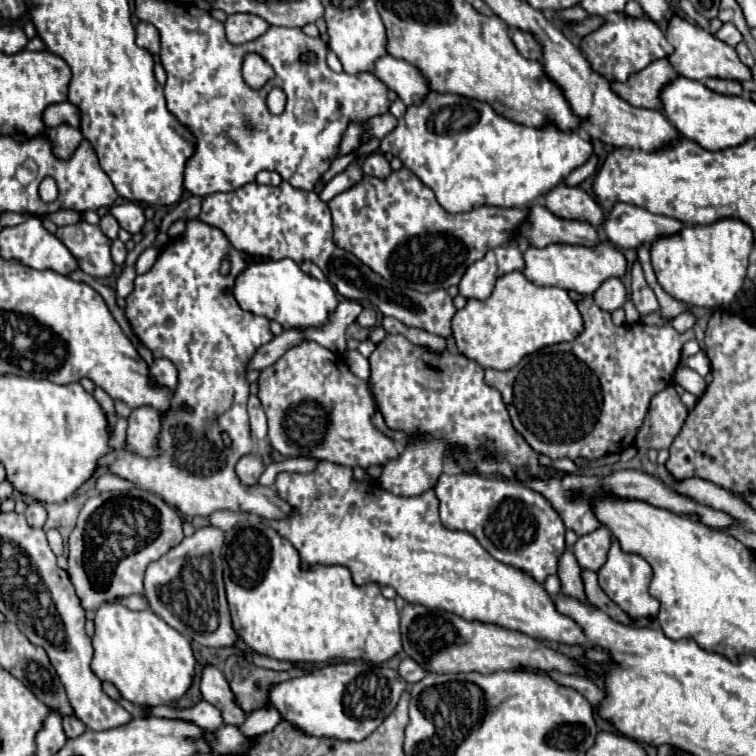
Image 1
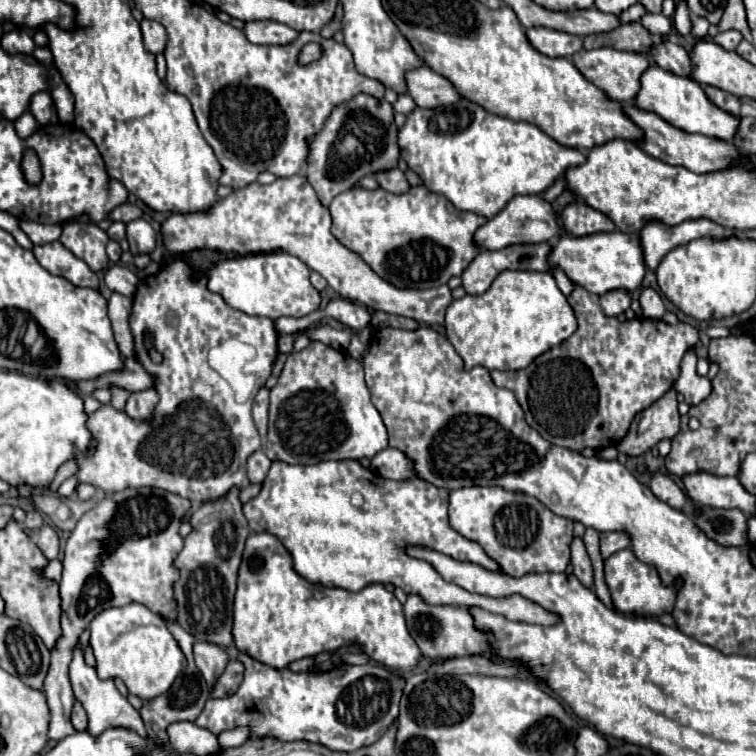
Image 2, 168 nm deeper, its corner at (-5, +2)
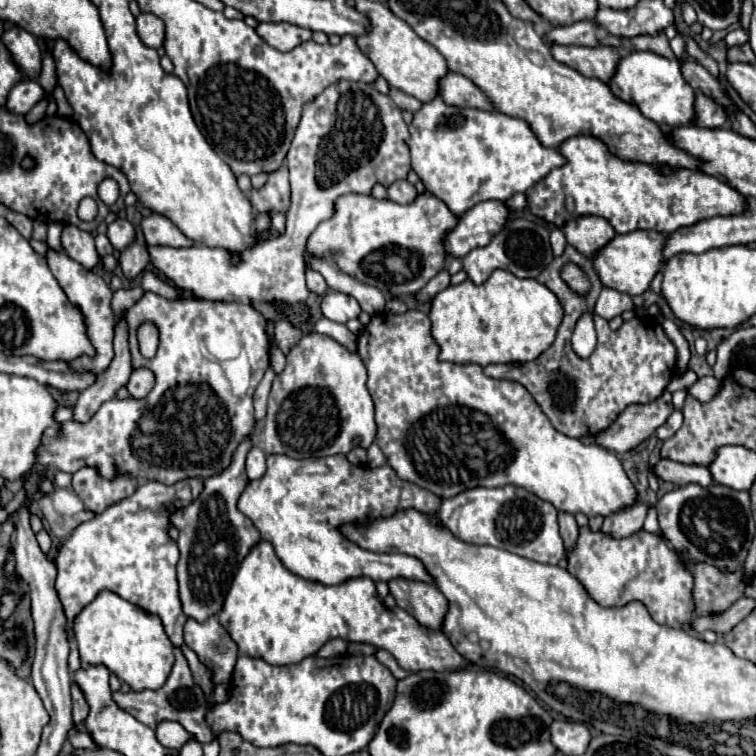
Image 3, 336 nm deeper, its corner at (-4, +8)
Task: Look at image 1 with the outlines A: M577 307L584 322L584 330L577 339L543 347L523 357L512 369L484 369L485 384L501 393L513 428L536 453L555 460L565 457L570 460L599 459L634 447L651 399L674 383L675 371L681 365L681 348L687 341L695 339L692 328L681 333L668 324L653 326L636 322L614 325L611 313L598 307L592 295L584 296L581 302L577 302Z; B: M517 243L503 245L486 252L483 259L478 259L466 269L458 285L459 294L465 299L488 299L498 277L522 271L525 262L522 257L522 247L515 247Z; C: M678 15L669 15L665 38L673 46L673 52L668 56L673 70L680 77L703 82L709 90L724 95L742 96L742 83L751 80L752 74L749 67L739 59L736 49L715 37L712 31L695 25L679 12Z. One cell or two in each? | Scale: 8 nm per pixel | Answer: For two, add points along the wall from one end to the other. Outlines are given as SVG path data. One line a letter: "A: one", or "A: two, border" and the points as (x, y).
A: one
B: one
C: two, border (702, 81), (712, 76), (732, 78), (740, 82)

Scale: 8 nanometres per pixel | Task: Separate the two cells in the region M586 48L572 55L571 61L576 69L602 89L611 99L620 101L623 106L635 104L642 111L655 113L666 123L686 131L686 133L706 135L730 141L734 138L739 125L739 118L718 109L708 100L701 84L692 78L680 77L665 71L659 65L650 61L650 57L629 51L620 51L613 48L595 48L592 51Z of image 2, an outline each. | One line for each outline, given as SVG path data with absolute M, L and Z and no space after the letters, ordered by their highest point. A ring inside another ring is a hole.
M586 48L579 53L572 55L571 61L576 69L590 81L596 85L598 89L602 89L611 99L620 101L623 106L629 106L634 103L636 93L640 89L640 76L650 67L652 61L650 57L641 55L641 53L633 53L629 51L620 51L613 48L595 48L592 51Z
M651 63L642 76L640 76L640 89L634 99L635 107L642 111L655 113L666 123L686 131L686 133L706 135L730 141L734 138L739 125L739 118L718 109L708 100L701 84L692 78L680 77L665 71L659 65Z

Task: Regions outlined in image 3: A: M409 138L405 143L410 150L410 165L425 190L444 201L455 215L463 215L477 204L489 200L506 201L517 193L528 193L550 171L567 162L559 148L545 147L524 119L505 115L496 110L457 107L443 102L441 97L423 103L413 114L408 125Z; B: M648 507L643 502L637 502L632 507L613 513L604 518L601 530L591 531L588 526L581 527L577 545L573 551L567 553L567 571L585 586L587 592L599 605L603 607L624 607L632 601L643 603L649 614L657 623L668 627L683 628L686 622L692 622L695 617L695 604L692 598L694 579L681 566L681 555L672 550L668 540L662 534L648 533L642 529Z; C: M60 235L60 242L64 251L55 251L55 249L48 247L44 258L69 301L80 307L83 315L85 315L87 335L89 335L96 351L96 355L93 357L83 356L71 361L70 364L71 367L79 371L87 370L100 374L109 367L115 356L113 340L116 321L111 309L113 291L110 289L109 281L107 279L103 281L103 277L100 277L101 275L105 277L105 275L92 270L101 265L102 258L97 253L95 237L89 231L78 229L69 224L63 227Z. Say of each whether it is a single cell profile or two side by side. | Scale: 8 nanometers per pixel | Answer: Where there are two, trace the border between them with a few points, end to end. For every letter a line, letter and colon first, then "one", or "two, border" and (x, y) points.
A: one
B: two, border (599, 530), (614, 538), (629, 536), (633, 532), (641, 530)
C: two, border (63, 252), (66, 252), (91, 270)

